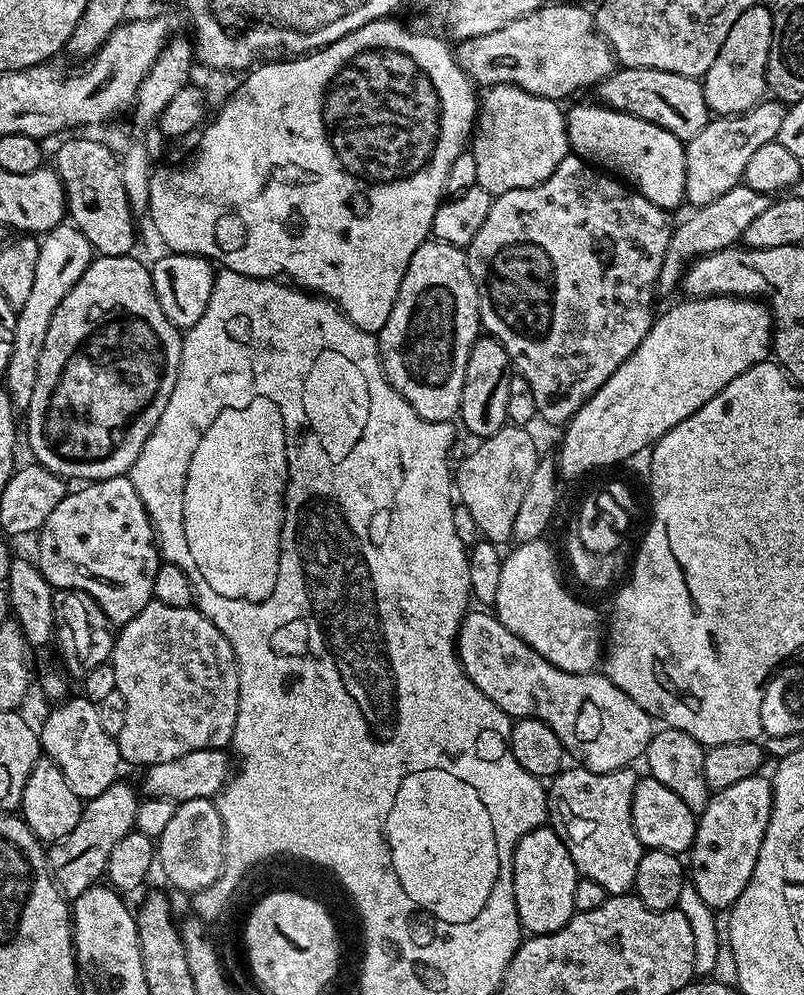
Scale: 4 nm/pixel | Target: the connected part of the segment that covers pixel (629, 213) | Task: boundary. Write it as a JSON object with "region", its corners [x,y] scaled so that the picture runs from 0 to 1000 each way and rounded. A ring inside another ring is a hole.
{"region":[[[708,155],[694,163],[689,175],[674,183],[658,189],[641,189],[613,200],[609,215],[604,215],[604,223],[600,223],[595,235],[590,235],[590,243],[580,250],[585,275],[592,284],[597,301],[597,328],[606,337],[612,338],[629,352],[636,369],[659,386],[664,404],[668,405],[670,421],[682,426],[705,427],[720,410],[735,400],[741,393],[794,352],[799,340],[808,332],[813,321],[811,314],[811,296],[817,296],[816,280],[823,271],[823,259],[828,259],[828,251],[833,247],[833,239],[838,228],[837,222],[831,222],[832,214],[825,209],[813,207],[800,195],[781,188],[765,176],[751,171],[743,171],[730,161],[715,155]]]}

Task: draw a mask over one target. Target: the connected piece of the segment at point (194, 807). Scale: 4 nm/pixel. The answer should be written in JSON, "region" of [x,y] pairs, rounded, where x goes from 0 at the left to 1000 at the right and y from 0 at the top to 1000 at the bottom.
{"region":[[[241,802],[218,809],[215,822],[197,843],[197,872],[233,898],[254,895],[279,875],[279,831],[264,804]]]}

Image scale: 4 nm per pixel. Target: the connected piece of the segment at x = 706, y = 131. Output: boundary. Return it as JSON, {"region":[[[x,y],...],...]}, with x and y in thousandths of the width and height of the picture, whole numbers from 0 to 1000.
{"region":[[[955,98],[932,113],[924,113],[917,117],[891,117],[882,120],[881,125],[873,127],[873,131],[868,131],[868,135],[863,135],[863,139],[858,139],[851,146],[851,154],[853,155],[852,202],[857,206],[861,204],[861,207],[872,209],[888,203],[888,199],[893,199],[897,195],[903,195],[903,191],[913,191],[913,187],[922,185],[934,157],[948,147],[959,145],[965,141],[968,131],[973,127],[975,110],[976,106],[971,102]]]}

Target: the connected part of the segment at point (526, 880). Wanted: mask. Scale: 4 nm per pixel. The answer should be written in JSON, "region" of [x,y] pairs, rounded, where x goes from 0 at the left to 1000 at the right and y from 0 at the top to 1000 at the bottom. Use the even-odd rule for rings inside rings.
{"region":[[[684,830],[662,832],[644,847],[637,859],[637,889],[642,904],[642,918],[648,934],[664,941],[678,941],[699,935],[716,917],[714,890],[719,877],[709,862],[709,854]]]}

